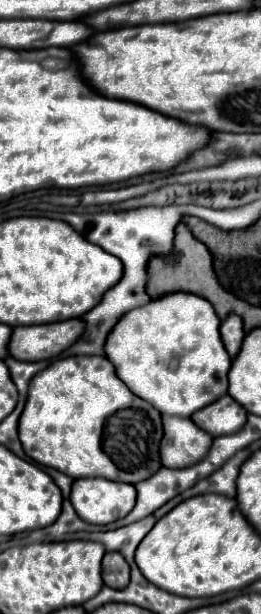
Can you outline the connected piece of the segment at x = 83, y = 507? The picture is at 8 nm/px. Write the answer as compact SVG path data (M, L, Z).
M81 478L73 482L69 496L75 512L89 524L109 524L125 518L135 506L133 484L101 478Z

